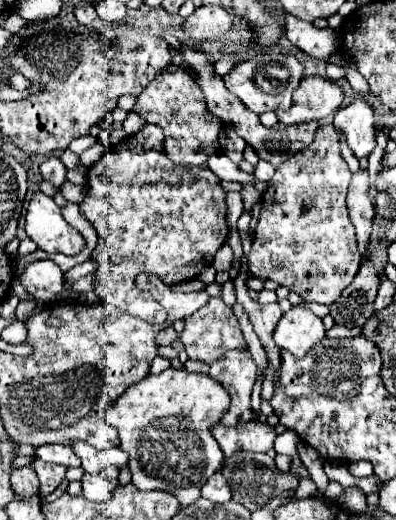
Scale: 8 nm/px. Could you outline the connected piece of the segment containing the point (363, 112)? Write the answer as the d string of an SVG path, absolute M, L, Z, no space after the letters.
M356 98L352 104L340 108L334 124L346 132L348 146L358 158L366 158L376 148L374 108L368 106L364 98Z

